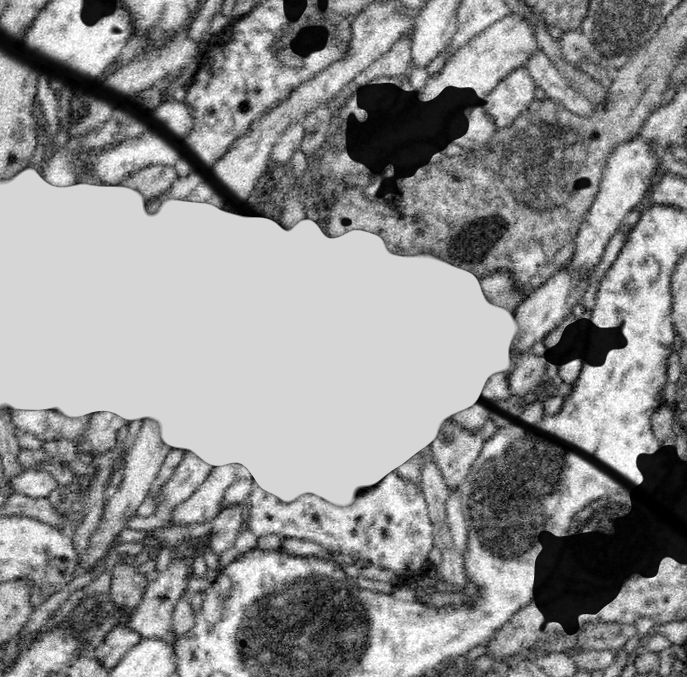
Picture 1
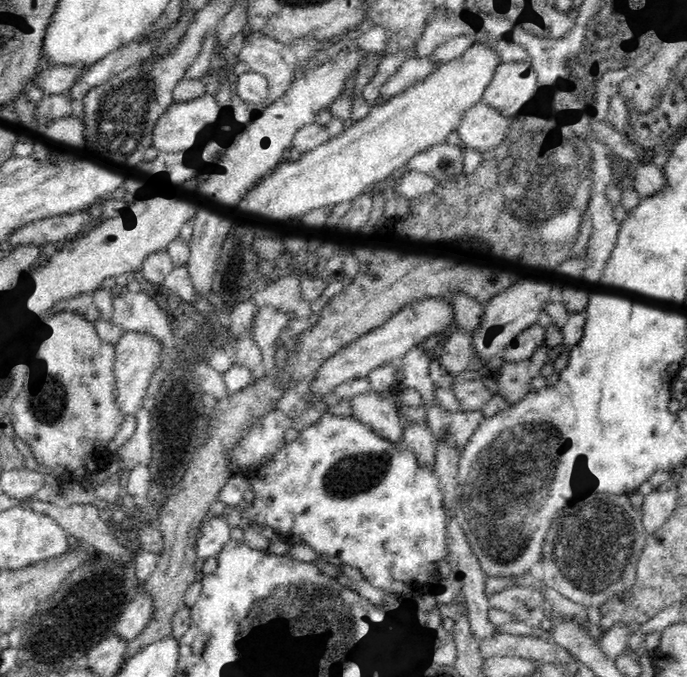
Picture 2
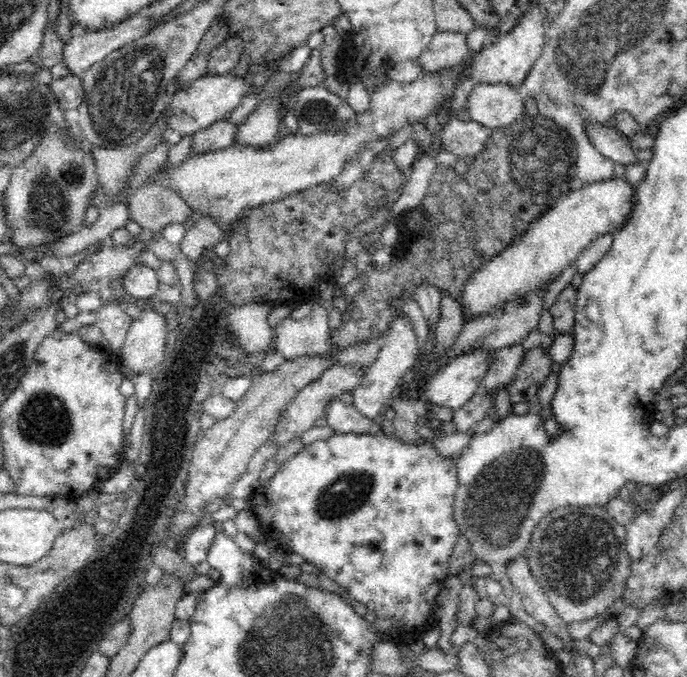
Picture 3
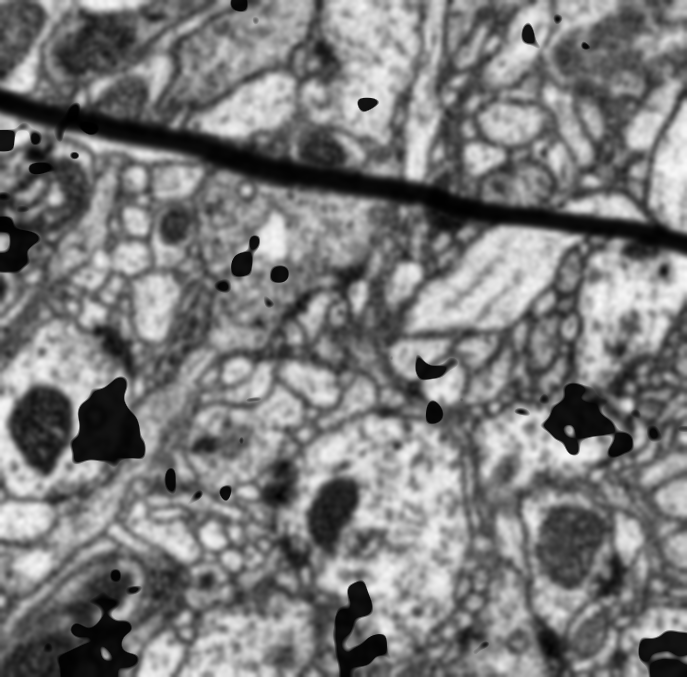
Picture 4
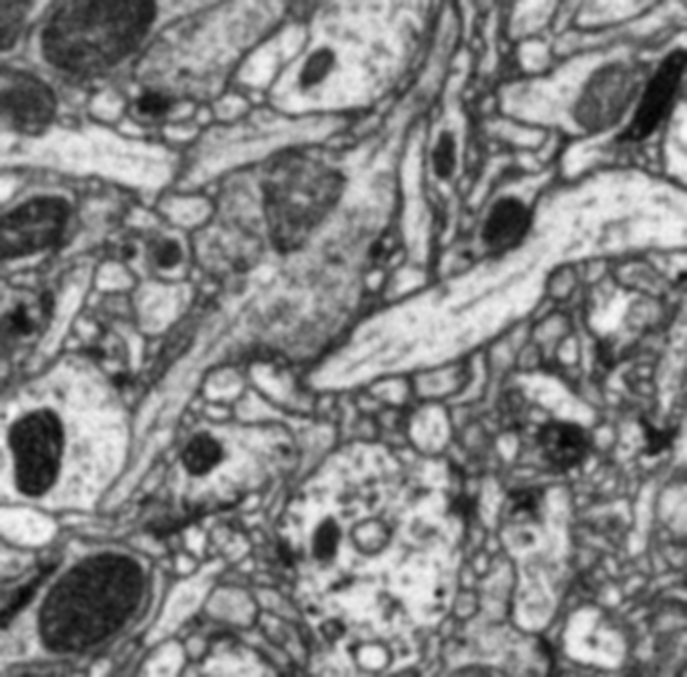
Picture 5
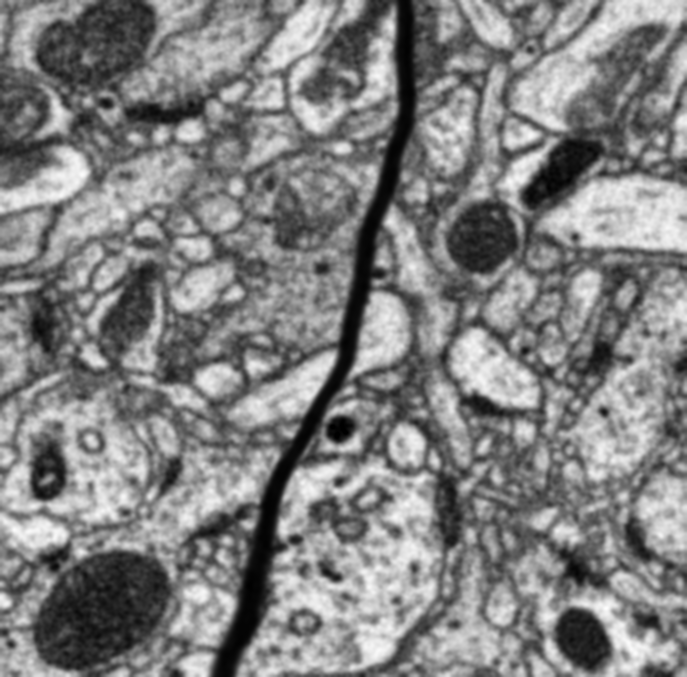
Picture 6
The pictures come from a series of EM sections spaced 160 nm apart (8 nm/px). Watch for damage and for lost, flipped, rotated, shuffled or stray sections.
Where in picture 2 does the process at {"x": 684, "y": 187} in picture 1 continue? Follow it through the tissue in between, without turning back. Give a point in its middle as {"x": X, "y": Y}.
{"x": 647, "y": 179}

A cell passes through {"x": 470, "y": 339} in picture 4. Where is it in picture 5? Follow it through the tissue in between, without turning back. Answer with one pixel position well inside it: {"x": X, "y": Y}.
{"x": 435, "y": 384}

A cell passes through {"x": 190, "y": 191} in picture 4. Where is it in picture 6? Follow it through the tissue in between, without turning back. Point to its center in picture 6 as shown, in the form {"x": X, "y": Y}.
{"x": 220, "y": 214}

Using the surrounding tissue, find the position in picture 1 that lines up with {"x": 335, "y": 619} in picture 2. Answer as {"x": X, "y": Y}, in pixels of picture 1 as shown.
{"x": 338, "y": 618}

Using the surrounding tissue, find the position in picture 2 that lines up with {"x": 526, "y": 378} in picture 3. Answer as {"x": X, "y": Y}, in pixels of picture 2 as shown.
{"x": 533, "y": 356}

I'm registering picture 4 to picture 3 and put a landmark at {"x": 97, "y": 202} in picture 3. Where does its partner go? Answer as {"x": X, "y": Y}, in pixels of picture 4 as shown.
{"x": 103, "y": 175}

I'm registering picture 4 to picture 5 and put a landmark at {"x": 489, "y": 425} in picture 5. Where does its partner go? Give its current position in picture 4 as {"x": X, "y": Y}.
{"x": 493, "y": 406}

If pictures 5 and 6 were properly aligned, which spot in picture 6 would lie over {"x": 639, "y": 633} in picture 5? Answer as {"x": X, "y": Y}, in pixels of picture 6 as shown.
{"x": 633, "y": 631}

